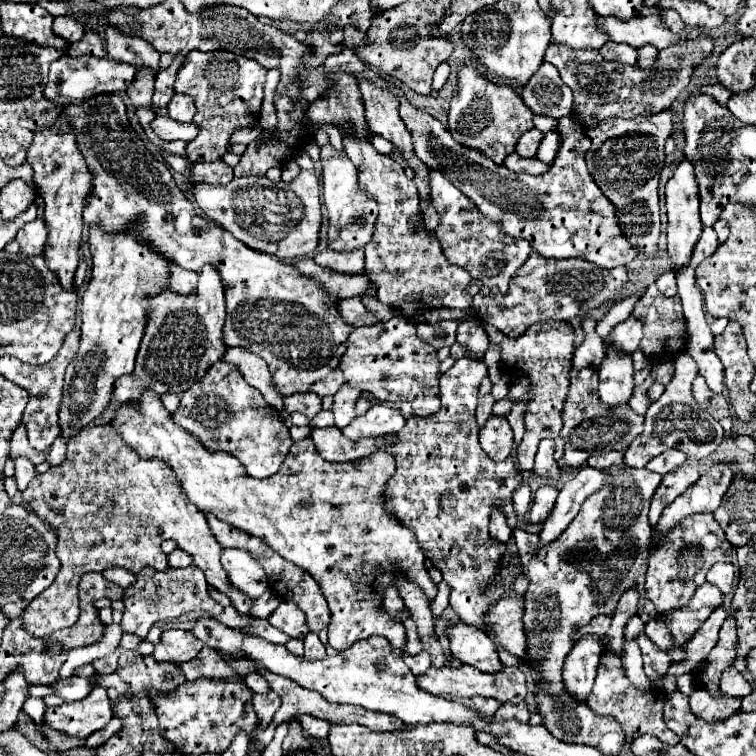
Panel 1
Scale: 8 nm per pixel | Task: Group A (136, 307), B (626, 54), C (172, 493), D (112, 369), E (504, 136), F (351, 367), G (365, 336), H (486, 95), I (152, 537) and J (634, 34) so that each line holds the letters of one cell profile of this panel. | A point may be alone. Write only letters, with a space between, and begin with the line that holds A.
A D
B
C I
E H
F G
J

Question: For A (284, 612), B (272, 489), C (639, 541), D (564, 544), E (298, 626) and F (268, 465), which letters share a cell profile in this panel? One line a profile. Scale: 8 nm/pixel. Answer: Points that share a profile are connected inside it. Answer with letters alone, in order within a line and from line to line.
A E
B
C D
F

